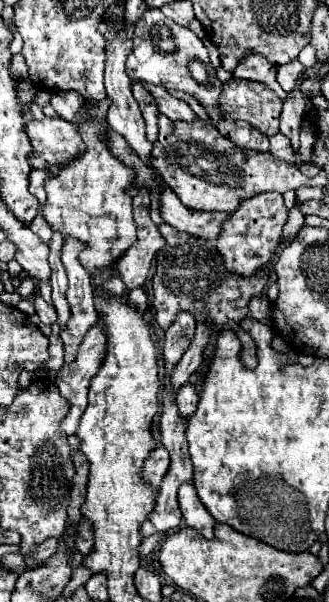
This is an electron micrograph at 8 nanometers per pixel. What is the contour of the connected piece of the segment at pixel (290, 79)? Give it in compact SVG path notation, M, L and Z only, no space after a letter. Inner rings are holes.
M294 59L288 65L278 67L278 83L282 85L282 89L286 93L292 93L292 89L296 87L296 79L298 79L298 75L300 75L302 69L304 69L304 65L298 59Z

